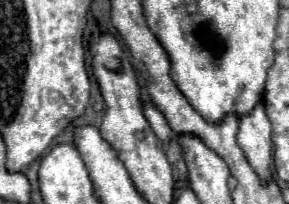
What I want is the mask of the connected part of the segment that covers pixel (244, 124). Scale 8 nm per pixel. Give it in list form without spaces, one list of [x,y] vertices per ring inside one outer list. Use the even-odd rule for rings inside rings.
[[[258,102],[252,112],[238,118],[240,138],[238,144],[246,154],[250,166],[258,172],[262,180],[272,176],[272,140],[270,140],[270,120],[264,112],[264,104]]]

